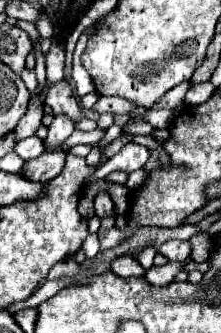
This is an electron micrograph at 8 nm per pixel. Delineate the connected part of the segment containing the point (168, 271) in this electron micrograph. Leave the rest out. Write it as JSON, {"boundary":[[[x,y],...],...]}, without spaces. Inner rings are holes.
{"boundary":[[[189,257],[185,262],[167,262],[165,266],[157,268],[153,266],[151,270],[145,272],[145,280],[151,284],[151,286],[167,286],[175,280],[175,276],[183,270],[183,266],[186,263],[190,262],[191,258]]]}

